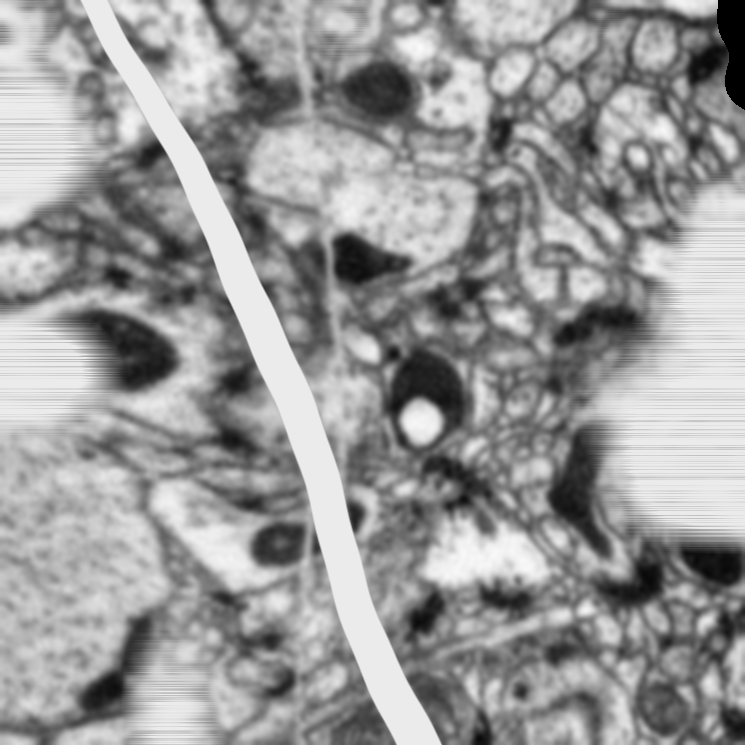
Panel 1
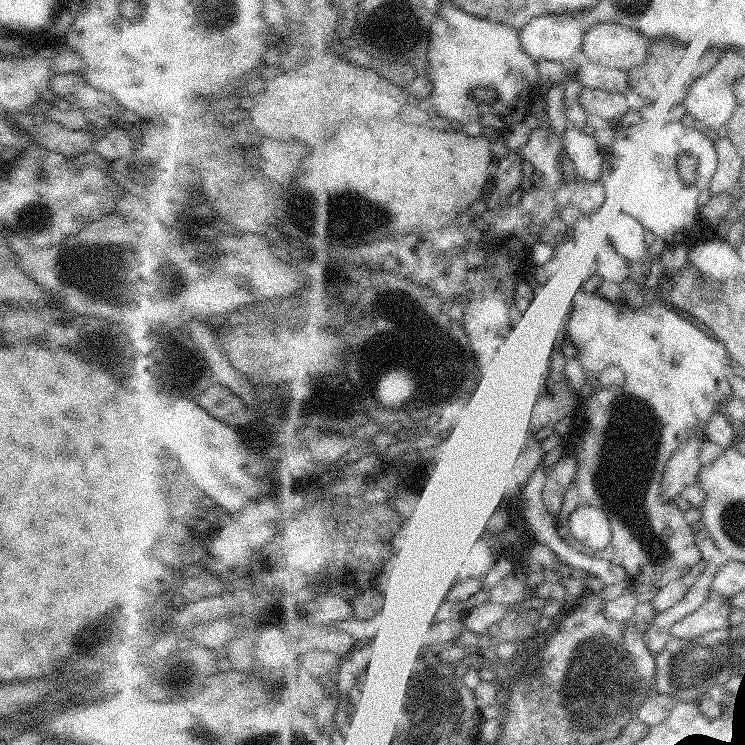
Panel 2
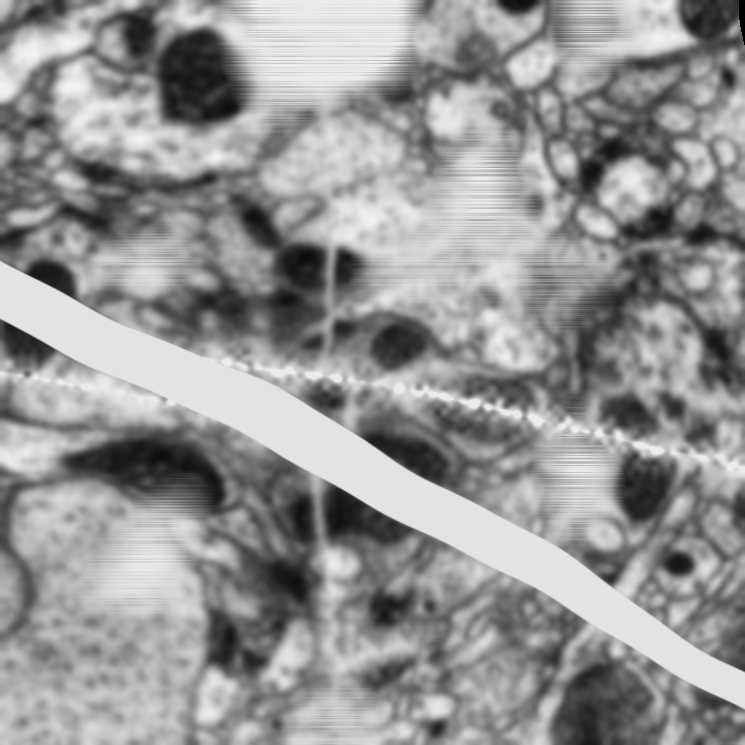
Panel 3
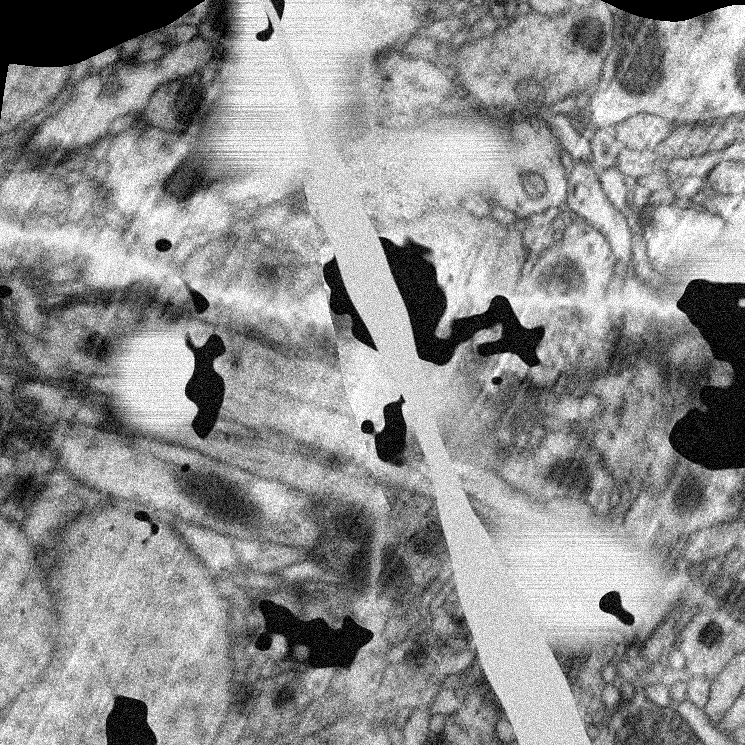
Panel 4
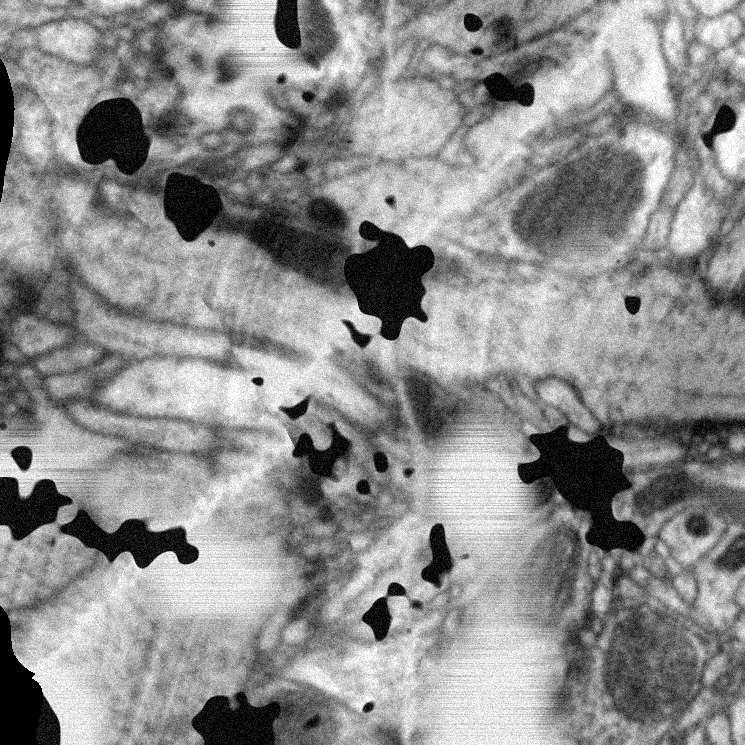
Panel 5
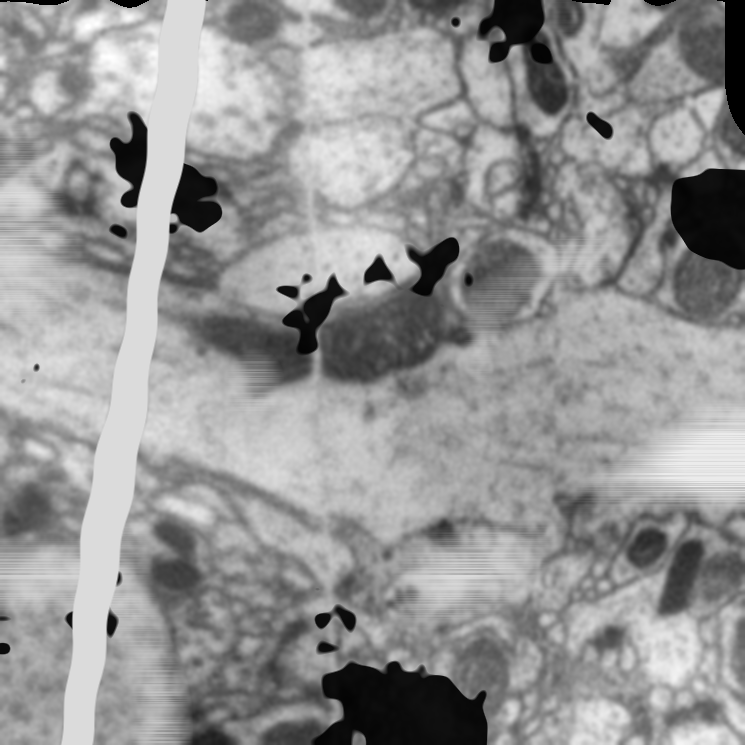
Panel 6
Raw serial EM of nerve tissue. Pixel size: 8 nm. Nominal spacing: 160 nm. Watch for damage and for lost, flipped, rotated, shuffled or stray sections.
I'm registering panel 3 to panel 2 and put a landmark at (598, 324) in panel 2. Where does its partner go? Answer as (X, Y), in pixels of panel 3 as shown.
(584, 323)

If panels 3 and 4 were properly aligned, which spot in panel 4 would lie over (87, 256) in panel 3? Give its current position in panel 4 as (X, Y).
(137, 320)

